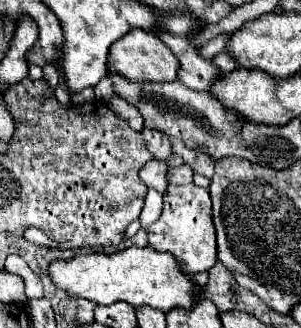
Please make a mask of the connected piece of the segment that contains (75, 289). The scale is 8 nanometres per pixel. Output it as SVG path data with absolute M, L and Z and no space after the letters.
M131 246L115 254L87 254L75 256L71 260L55 260L47 270L55 288L65 290L69 296L85 298L95 304L115 304L127 302L131 306L151 306L159 310L171 310L175 306L191 308L191 294L199 292L189 278L179 270L177 262L167 252L157 252L151 246L137 248Z

